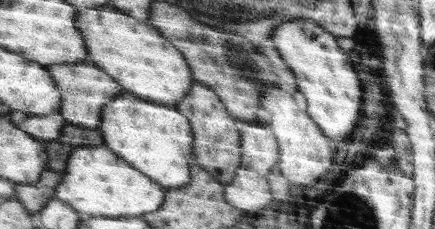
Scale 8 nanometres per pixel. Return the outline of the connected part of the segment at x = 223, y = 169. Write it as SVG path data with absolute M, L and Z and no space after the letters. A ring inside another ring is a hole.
M197 82L189 96L183 98L177 105L181 113L191 119L194 132L196 132L195 156L214 179L227 184L236 177L241 162L241 137L246 121L229 114L227 107L221 102L216 91L201 82Z

